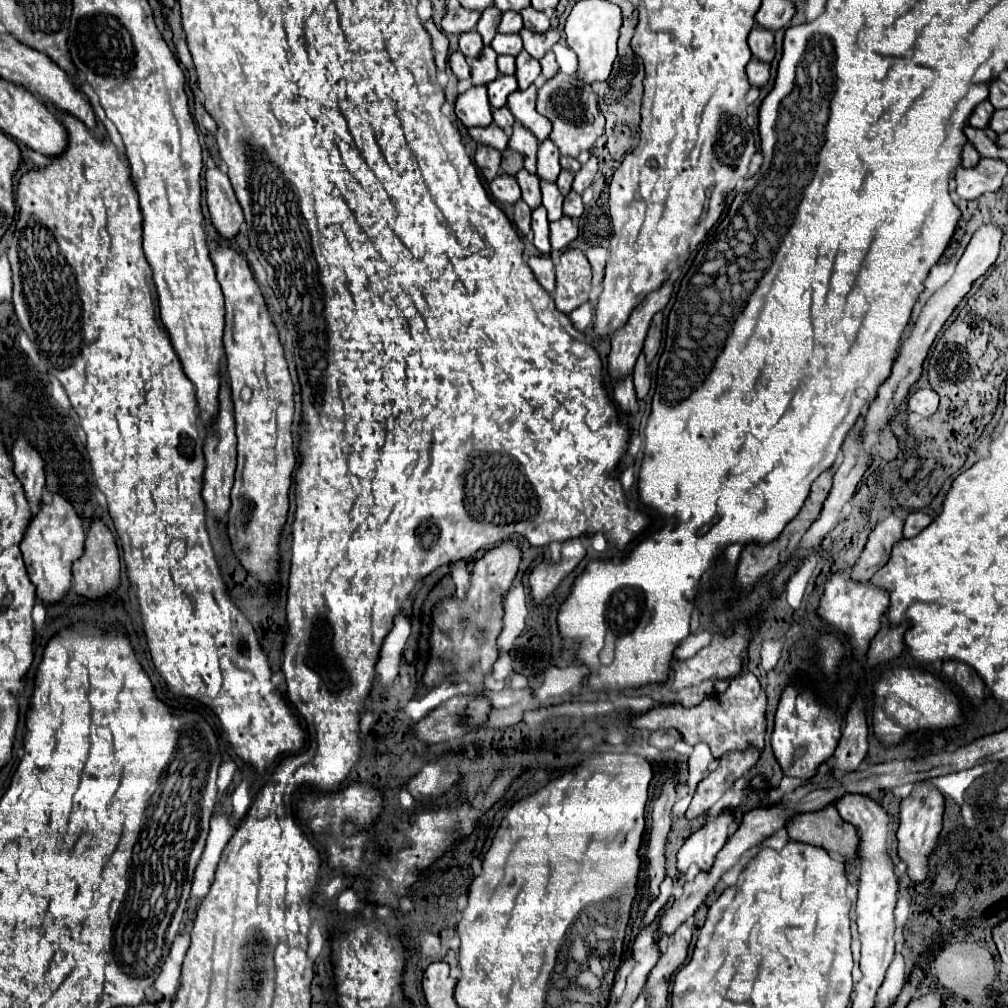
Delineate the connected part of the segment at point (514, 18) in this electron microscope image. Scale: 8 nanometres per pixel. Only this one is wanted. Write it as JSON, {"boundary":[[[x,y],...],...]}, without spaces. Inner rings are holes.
{"boundary":[[[504,12],[502,14],[502,20],[500,20],[500,26],[498,26],[498,32],[502,34],[518,34],[522,30],[522,16],[518,12]]]}

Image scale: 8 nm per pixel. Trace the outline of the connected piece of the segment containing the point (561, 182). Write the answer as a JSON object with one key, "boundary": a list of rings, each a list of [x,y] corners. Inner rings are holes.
{"boundary":[[[562,170],[562,172],[560,172],[560,176],[558,176],[558,180],[556,180],[556,186],[560,188],[560,192],[562,192],[564,196],[570,192],[572,180],[574,180],[574,174],[572,174],[572,172],[568,172],[568,170]]]}

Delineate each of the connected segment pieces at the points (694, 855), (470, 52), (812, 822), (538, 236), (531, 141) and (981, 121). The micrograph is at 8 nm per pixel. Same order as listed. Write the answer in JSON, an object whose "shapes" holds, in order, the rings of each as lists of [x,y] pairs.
{"shapes":[[[[724,812],[698,832],[694,832],[684,846],[678,850],[678,862],[676,870],[680,874],[686,874],[692,864],[696,864],[702,872],[710,870],[714,864],[716,854],[722,850],[728,838],[728,826],[732,824],[732,814]]],[[[476,30],[460,34],[460,52],[462,52],[466,58],[476,58],[476,56],[480,56],[482,46],[484,46],[484,44],[482,44],[482,36],[480,36]]],[[[826,806],[816,812],[796,814],[792,816],[792,820],[788,820],[786,830],[792,840],[822,846],[828,852],[838,852],[848,862],[856,860],[858,830],[852,824],[842,822],[834,806]]],[[[538,206],[532,210],[532,230],[534,230],[534,246],[548,254],[550,252],[550,228],[548,228],[548,218],[544,212],[544,206]]],[[[514,122],[514,132],[510,136],[510,142],[508,146],[516,152],[520,152],[524,156],[524,168],[532,174],[536,174],[536,152],[538,152],[538,140],[520,124],[520,122]]],[[[984,100],[980,106],[974,108],[974,112],[972,112],[970,118],[968,118],[968,124],[970,124],[972,128],[986,128],[988,122],[990,122],[990,118],[992,118],[992,112],[994,112],[992,104],[990,104],[988,100]]]]}

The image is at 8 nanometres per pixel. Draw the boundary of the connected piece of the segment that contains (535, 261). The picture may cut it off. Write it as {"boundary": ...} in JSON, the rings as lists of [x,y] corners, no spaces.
{"boundary":[[[532,256],[528,258],[528,266],[536,274],[536,280],[552,294],[554,292],[554,262],[544,256]]]}

